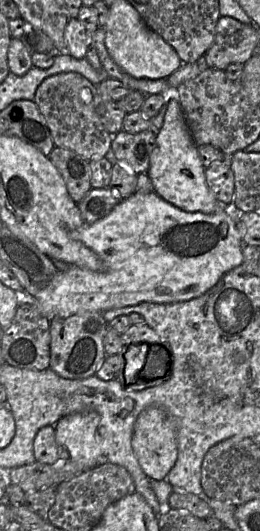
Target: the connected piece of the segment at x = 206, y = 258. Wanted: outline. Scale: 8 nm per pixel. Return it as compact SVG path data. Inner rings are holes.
M155 191L149 193L136 192L128 198L122 199L103 219L93 224L85 224L83 227L72 233L73 239L82 242L101 258L104 269L102 271L95 272L76 266L70 266L65 271L58 271L50 280L50 282L34 297L33 300L40 312L49 320L52 320L54 318L66 318L82 311L103 312L108 309L132 306L142 302L170 304L197 298L215 286L224 274L243 263L244 257L242 250L244 244L238 228L238 216L236 217L235 215L236 211L232 211L230 206L223 206L217 212L212 214L205 214L202 212L187 212L168 203Z

